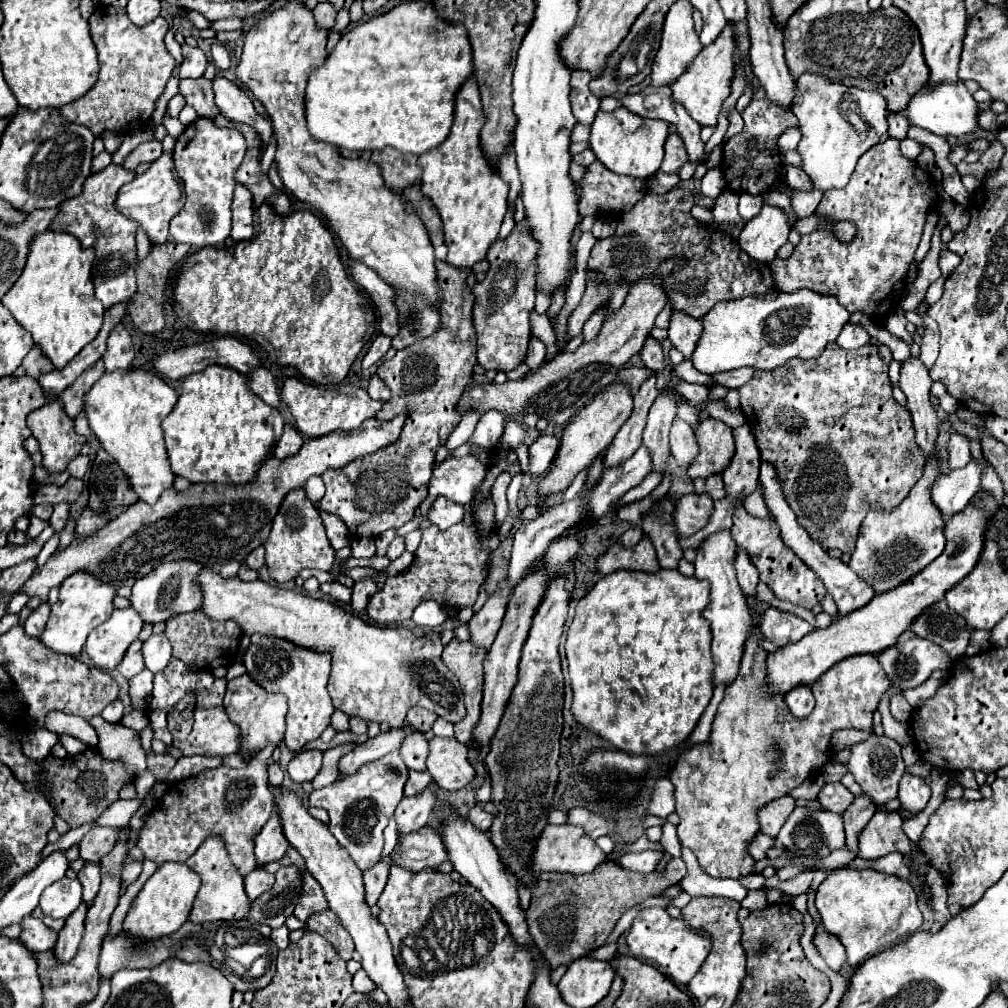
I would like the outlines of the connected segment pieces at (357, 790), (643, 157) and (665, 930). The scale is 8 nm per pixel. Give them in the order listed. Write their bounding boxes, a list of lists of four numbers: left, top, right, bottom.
[[309,750,409,870],[589,108,667,180],[627,908,711,986]]

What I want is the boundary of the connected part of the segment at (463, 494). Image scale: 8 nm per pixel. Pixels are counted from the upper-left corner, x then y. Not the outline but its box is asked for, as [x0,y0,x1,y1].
[397,454,487,536]

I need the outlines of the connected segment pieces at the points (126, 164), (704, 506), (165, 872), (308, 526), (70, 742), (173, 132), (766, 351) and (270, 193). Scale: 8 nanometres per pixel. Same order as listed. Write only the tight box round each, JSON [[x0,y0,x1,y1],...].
[[123,142,163,172],[673,494,713,536],[123,862,201,940],[265,488,381,584],[61,736,89,756],[163,116,185,140],[693,290,849,374],[213,116,291,216]]

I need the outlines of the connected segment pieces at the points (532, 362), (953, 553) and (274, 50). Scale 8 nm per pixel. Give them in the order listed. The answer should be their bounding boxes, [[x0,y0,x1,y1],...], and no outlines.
[[525,336,547,370],[767,504,989,694],[235,2,439,306]]

